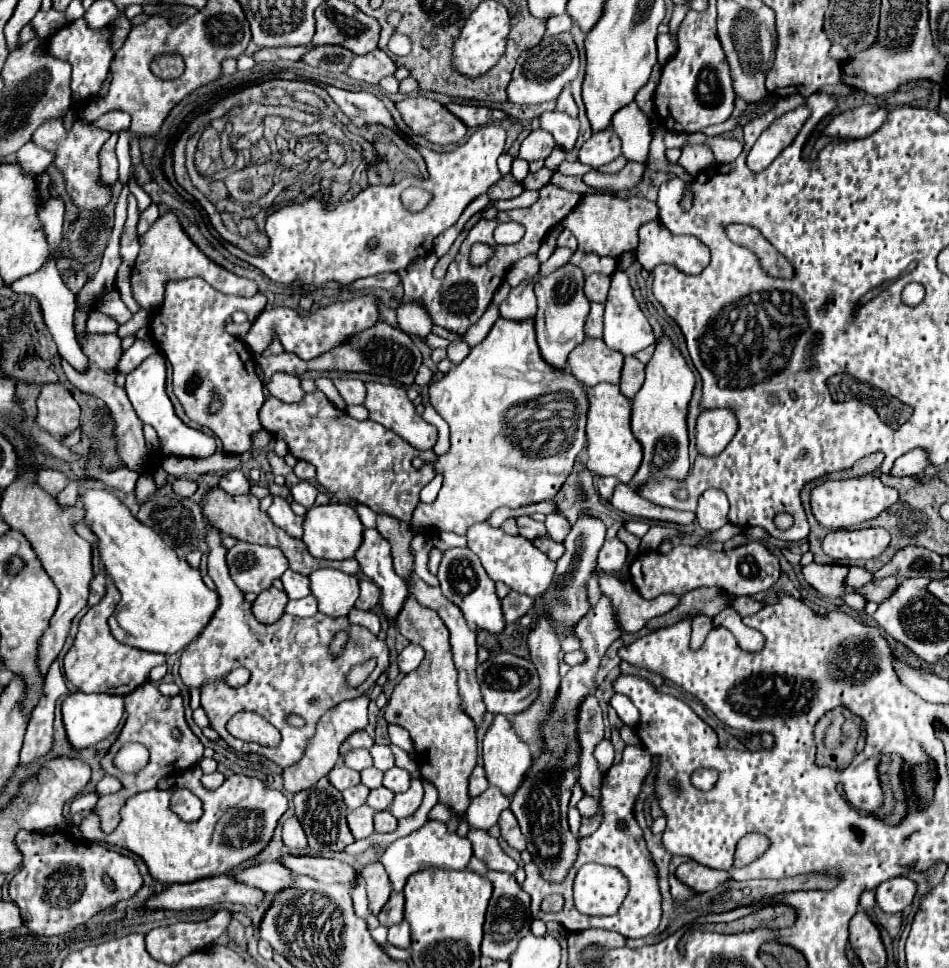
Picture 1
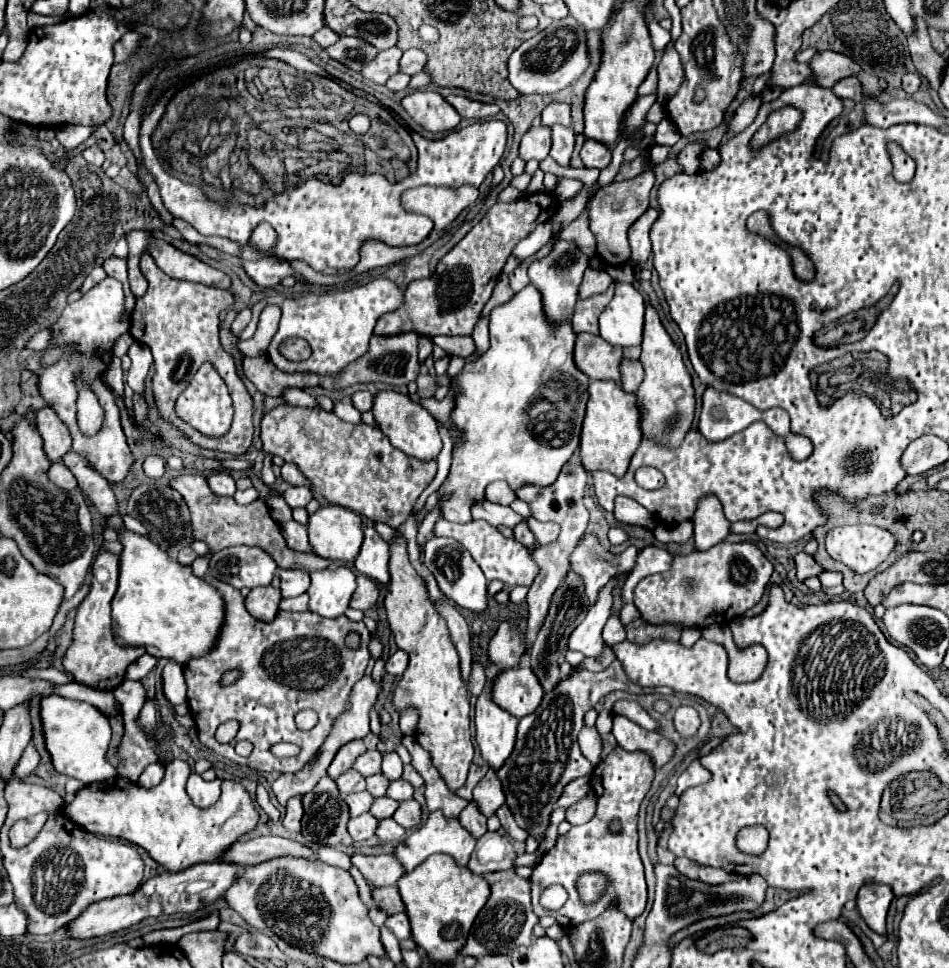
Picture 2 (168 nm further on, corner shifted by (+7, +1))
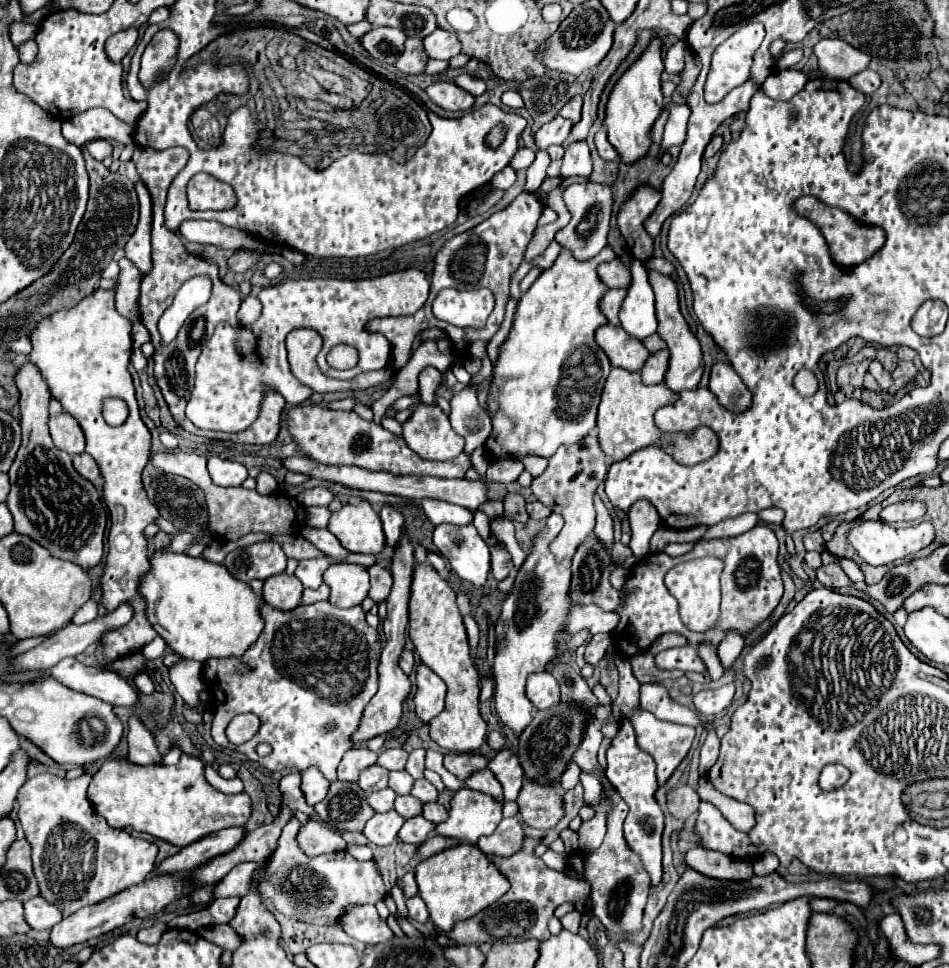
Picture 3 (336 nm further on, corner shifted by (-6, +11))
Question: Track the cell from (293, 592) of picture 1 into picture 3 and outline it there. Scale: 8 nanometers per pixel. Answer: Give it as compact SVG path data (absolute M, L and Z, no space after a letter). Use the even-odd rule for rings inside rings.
M312 558L312 560L300 560L296 568L296 576L304 584L304 588L318 588L322 584L322 574L330 566L326 558Z

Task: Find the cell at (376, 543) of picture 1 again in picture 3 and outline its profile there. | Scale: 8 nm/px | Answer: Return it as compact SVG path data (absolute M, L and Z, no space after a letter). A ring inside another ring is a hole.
M382 506L380 518L382 518L384 534L386 534L386 546L390 550L396 550L396 546L402 538L402 522L404 522L402 514L394 506Z

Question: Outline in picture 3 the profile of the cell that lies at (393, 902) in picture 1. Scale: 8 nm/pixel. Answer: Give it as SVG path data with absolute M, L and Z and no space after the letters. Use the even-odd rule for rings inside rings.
M406 872L402 878L398 878L398 886L404 892L404 898L412 898L418 894L418 886L414 880L414 872Z

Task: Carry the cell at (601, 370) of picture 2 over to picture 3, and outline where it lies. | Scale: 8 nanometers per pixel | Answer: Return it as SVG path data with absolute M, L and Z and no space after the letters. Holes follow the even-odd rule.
M604 324L596 330L596 342L606 352L612 366L626 368L630 372L640 370L650 354L638 338L626 334L620 326L612 324Z

